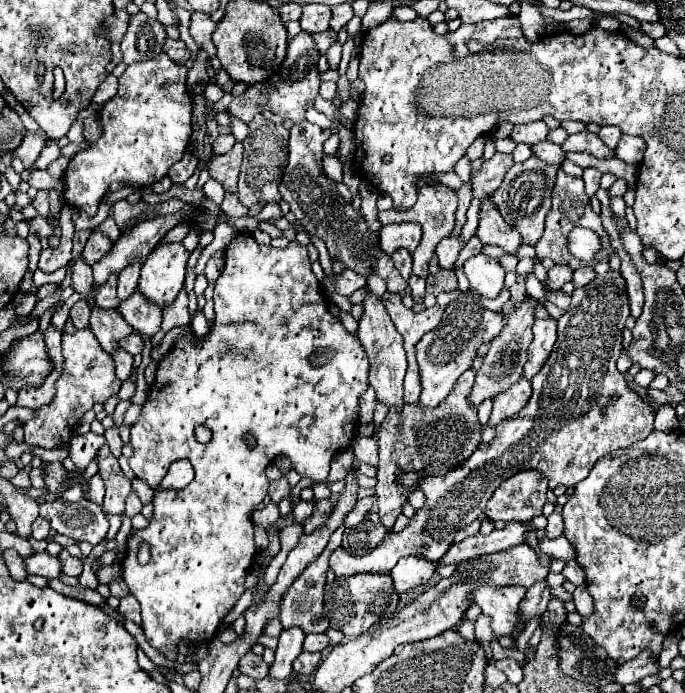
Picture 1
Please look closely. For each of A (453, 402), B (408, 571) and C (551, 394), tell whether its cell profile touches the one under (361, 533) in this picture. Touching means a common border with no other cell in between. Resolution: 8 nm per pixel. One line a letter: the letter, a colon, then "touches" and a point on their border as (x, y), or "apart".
A: touches (384, 527)
B: apart
C: touches (366, 552)

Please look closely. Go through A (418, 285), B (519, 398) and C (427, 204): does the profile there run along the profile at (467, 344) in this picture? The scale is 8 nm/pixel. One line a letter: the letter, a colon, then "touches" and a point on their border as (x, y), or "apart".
A: apart
B: apart
C: apart

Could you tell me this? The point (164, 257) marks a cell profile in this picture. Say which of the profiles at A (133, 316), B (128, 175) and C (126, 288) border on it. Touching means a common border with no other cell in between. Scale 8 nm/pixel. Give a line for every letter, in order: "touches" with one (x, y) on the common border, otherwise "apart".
A: touches (146, 300)
B: apart
C: touches (139, 276)

